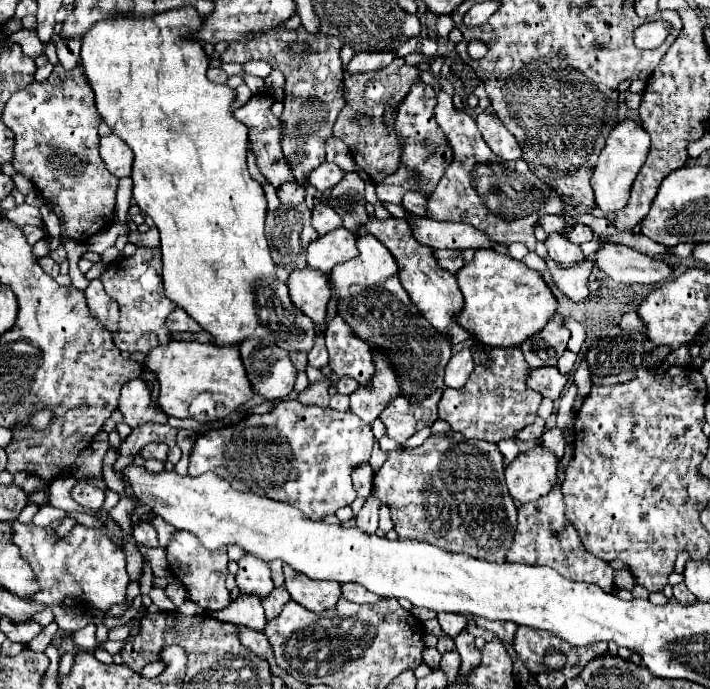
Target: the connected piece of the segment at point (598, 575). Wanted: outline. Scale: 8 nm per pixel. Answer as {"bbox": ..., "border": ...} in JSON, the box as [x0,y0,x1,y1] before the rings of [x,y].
{"bbox":[508,487,616,593],"border":[[[554,487],[548,495],[540,497],[534,503],[526,503],[518,509],[518,529],[516,529],[516,537],[514,537],[514,543],[508,553],[508,561],[528,563],[528,565],[548,565],[566,579],[594,583],[608,593],[612,593],[616,589],[614,579],[612,579],[614,569],[610,567],[610,563],[590,555],[582,547],[580,537],[578,537],[576,529],[572,527],[572,523],[566,519],[560,487]]]}

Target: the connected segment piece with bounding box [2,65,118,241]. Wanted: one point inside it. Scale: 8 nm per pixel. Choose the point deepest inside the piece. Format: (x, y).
(55, 124)

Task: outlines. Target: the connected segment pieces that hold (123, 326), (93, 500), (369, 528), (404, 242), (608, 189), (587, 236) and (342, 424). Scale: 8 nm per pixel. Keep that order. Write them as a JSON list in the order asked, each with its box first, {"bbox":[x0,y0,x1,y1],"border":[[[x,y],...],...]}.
[{"bbox":[100,247,176,355],"border":[[[138,247],[134,255],[110,263],[102,273],[100,281],[104,283],[106,293],[120,305],[118,333],[114,333],[114,343],[118,349],[128,353],[140,351],[146,355],[154,347],[172,339],[172,331],[166,329],[166,317],[176,309],[176,305],[162,293],[162,259],[158,247]]]},{"bbox":[72,481,104,511],"border":[[[78,481],[74,485],[74,489],[72,489],[72,499],[78,505],[82,505],[82,507],[88,507],[92,511],[98,511],[102,507],[102,503],[104,503],[104,491],[96,489],[96,487],[88,485],[88,483]]]},{"bbox":[356,495,380,533],"border":[[[370,495],[364,503],[364,507],[360,509],[360,513],[356,515],[358,529],[362,529],[364,533],[376,533],[376,529],[378,529],[378,509],[380,509],[380,501]]]},{"bbox":[358,217,476,345],"border":[[[372,217],[364,227],[360,227],[358,235],[370,233],[374,237],[378,237],[394,255],[396,263],[398,263],[398,271],[400,271],[400,281],[404,285],[404,289],[408,291],[412,303],[418,307],[418,311],[434,325],[434,329],[440,329],[440,333],[450,333],[450,345],[458,345],[466,339],[476,341],[466,329],[462,329],[462,325],[458,325],[456,317],[462,311],[464,305],[464,297],[456,285],[456,277],[452,273],[448,273],[446,269],[442,269],[434,257],[434,251],[430,251],[426,245],[418,243],[410,231],[410,225],[406,223],[406,219],[396,219],[396,217],[388,217],[386,221],[378,221],[376,217]]]},{"bbox":[592,117,650,215],"border":[[[626,117],[624,121],[614,125],[614,129],[610,131],[610,137],[606,139],[606,145],[604,145],[600,157],[598,157],[598,163],[592,171],[592,189],[594,189],[594,195],[596,195],[596,205],[604,213],[614,215],[616,211],[620,211],[628,203],[632,183],[638,175],[638,169],[646,161],[648,147],[650,147],[650,137],[642,129],[640,123]]]},{"bbox":[566,225,594,243],"border":[[[574,225],[574,229],[570,231],[570,233],[566,233],[566,237],[570,237],[570,241],[574,241],[574,243],[584,243],[584,241],[590,241],[590,239],[594,239],[594,233],[592,233],[592,229],[588,229],[586,225]]]},{"bbox":[190,399,372,521],"border":[[[286,399],[280,401],[270,413],[250,415],[226,429],[212,429],[198,435],[190,455],[190,475],[214,471],[220,477],[226,477],[226,481],[230,481],[230,485],[242,493],[262,493],[274,501],[298,507],[312,521],[322,521],[326,515],[334,515],[340,507],[352,505],[356,493],[350,473],[358,463],[370,459],[372,447],[372,429],[360,417],[354,417],[354,413],[342,413],[318,405],[302,405],[298,399]]]}]

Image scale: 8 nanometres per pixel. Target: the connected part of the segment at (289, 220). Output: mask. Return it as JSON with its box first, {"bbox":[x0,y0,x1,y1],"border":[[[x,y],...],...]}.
{"bbox":[266,203,320,271],"border":[[[302,203],[280,205],[276,211],[268,211],[266,237],[274,265],[294,271],[308,267],[306,247],[320,235],[310,223],[310,209]]]}

